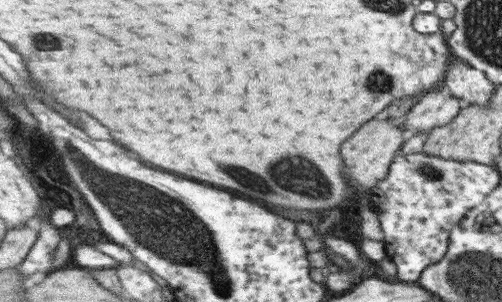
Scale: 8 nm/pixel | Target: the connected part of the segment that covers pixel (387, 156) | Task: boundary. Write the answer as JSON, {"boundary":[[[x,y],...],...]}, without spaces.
{"boundary":[[[371,119],[347,145],[343,145],[343,161],[347,161],[347,174],[359,183],[359,189],[367,190],[379,183],[390,171],[391,161],[395,151],[405,143],[401,125],[395,125],[391,119]]]}

